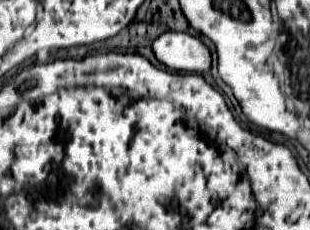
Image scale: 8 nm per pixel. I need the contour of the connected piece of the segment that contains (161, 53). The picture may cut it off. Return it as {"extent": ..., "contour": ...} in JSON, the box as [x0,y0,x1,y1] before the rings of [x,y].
{"extent":[152,32,212,74],"contour":[[[164,32],[154,40],[152,50],[156,58],[174,72],[208,74],[212,68],[210,50],[186,32]]]}

